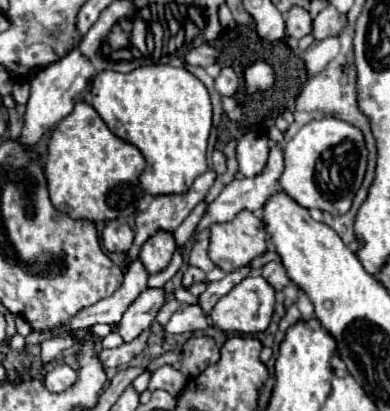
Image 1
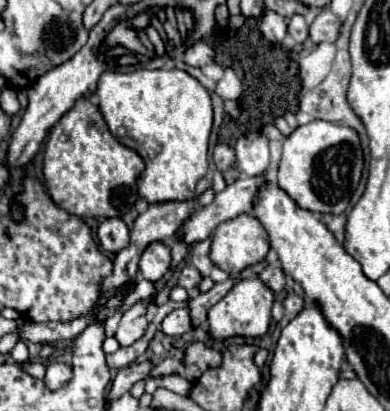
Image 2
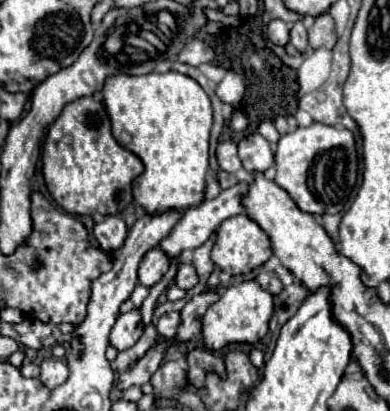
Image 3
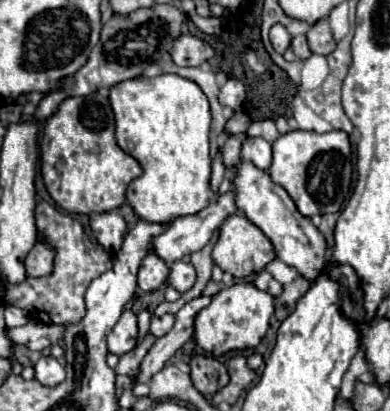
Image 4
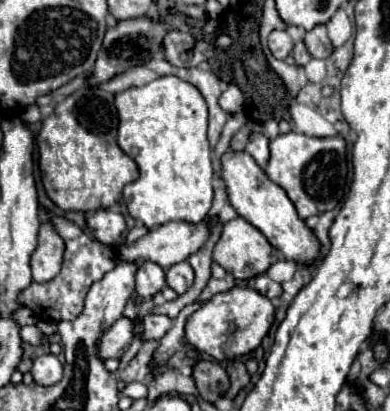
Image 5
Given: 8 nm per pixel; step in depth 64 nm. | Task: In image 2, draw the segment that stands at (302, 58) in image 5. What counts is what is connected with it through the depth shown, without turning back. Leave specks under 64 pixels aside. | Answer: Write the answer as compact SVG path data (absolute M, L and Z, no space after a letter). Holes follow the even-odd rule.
M294 14L288 20L288 32L290 32L290 36L294 36L296 42L306 42L306 38L308 38L308 24L306 24L304 16Z

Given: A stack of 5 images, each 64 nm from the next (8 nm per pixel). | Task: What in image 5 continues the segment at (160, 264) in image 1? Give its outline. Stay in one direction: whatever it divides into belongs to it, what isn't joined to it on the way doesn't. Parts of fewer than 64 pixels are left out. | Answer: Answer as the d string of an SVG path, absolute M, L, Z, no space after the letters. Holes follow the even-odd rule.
M142 262L136 272L136 294L140 298L152 298L166 286L164 268L156 262Z

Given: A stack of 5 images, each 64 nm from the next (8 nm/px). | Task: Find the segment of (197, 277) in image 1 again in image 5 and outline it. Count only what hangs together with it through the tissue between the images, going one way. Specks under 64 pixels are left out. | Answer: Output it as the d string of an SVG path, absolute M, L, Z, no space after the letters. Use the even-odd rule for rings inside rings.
M178 262L166 270L166 284L176 290L178 294L184 294L194 282L194 270L188 262Z

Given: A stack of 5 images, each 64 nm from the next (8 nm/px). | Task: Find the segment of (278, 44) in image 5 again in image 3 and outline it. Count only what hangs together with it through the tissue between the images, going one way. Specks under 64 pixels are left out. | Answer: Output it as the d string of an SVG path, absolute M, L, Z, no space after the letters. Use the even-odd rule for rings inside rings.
M270 20L270 24L266 26L266 34L268 34L268 38L270 38L270 42L274 42L274 44L280 44L280 46L286 46L286 42L288 42L288 26L286 26L286 22L282 22L282 20Z

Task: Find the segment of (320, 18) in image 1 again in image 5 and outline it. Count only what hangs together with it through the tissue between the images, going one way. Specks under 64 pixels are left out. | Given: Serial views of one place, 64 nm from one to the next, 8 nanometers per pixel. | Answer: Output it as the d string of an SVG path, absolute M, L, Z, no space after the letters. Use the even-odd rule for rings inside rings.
M318 24L310 32L306 32L304 42L306 42L306 48L308 48L312 58L328 58L332 54L332 50L334 50L334 46L332 46L332 42L330 42L330 38L326 34L324 24Z

